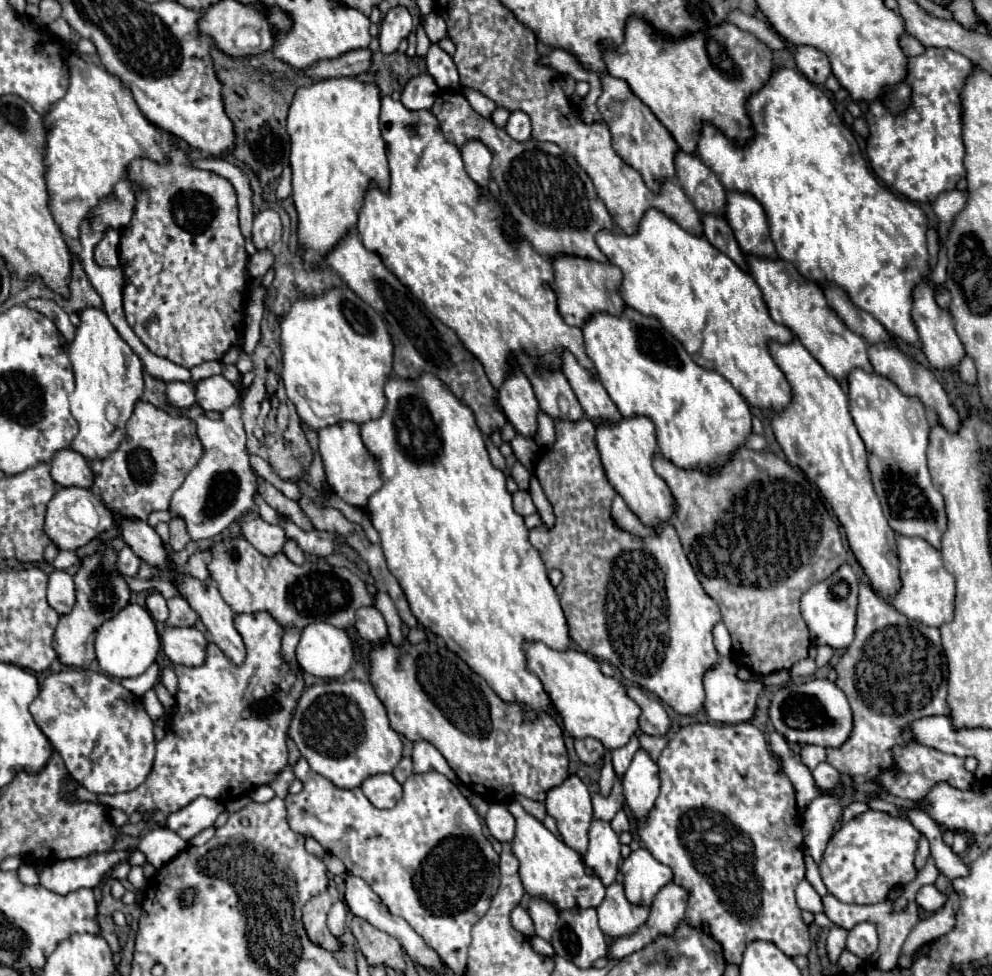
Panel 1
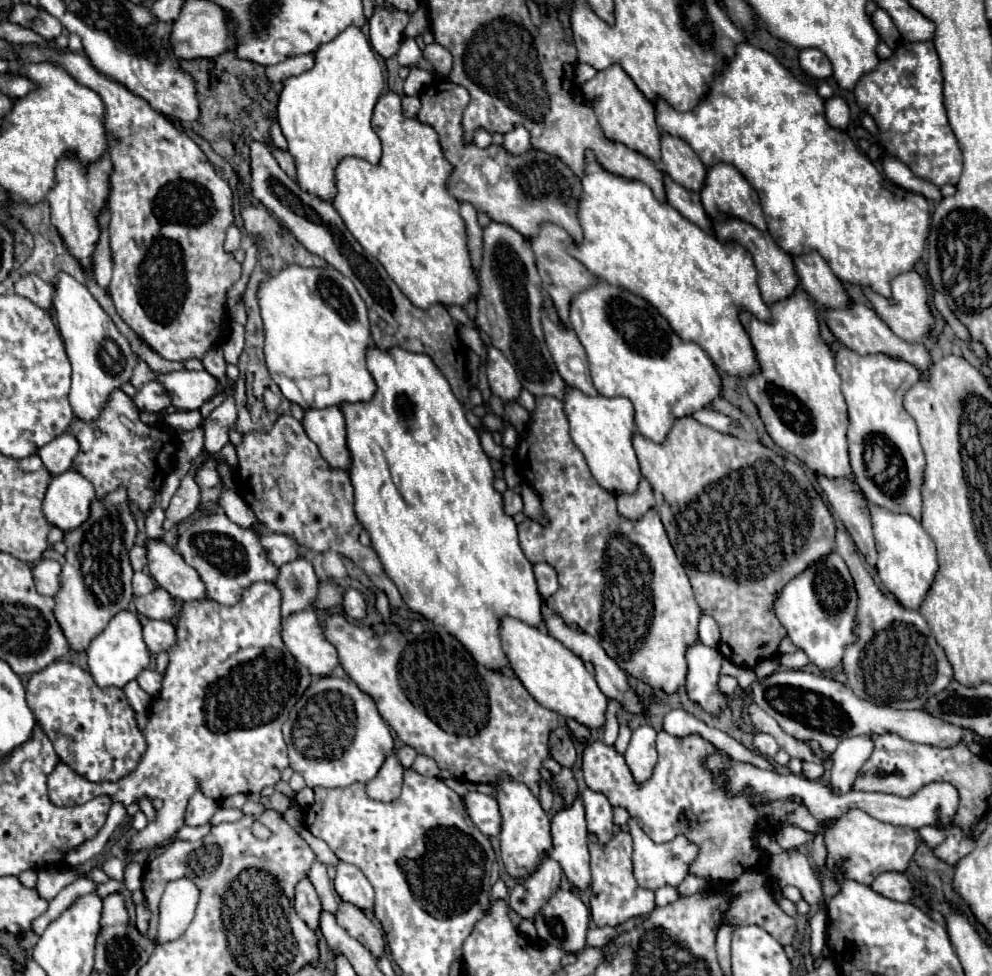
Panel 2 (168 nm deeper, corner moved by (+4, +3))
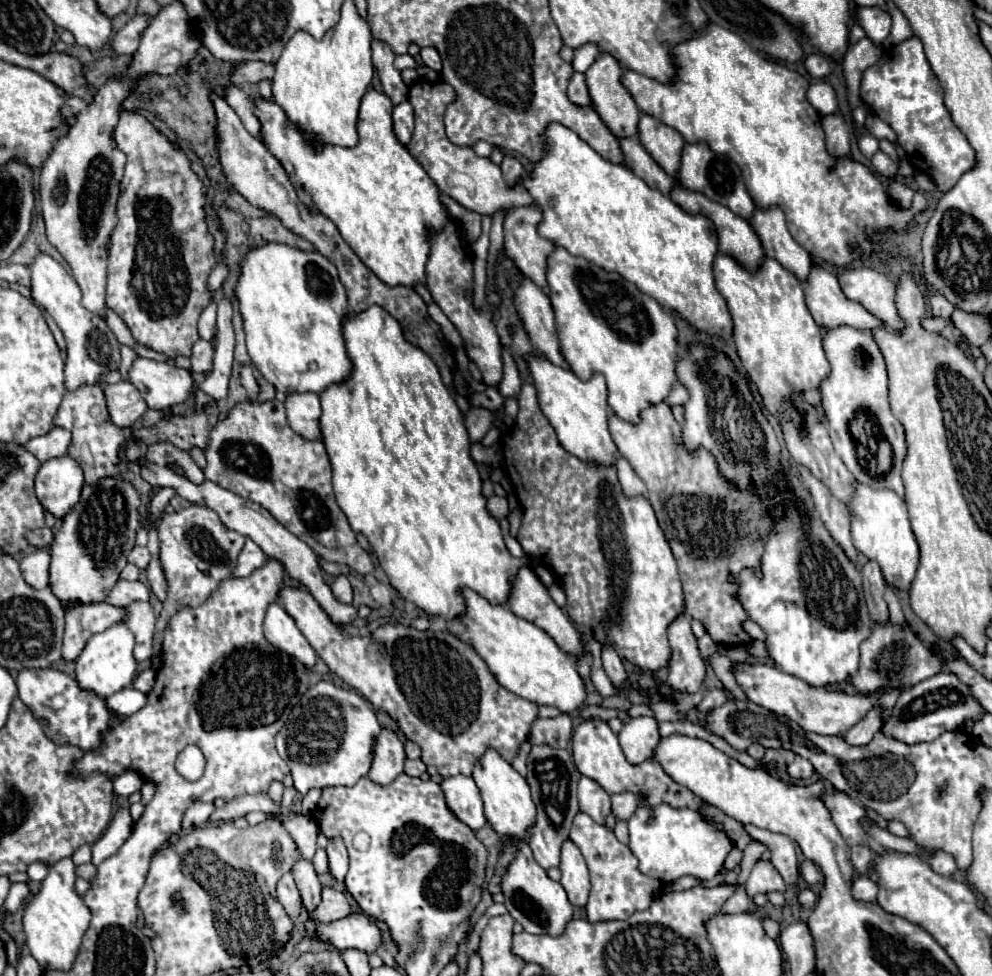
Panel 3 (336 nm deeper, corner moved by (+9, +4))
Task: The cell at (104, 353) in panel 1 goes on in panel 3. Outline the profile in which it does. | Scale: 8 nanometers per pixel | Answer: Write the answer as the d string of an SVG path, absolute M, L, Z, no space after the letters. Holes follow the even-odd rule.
M41 253L31 265L31 293L33 299L39 301L51 317L57 321L63 337L67 341L67 355L65 355L65 389L77 391L83 385L99 383L103 373L117 371L121 363L121 351L115 333L107 327L107 323L83 307L81 303L81 289L75 279L59 265L53 257Z

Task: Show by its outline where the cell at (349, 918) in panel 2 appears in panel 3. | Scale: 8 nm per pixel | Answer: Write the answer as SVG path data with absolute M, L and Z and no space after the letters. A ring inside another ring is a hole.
M325 887L323 889L323 899L317 911L311 913L311 919L319 919L321 923L333 923L339 919L345 919L351 915L351 905L347 897L339 889Z

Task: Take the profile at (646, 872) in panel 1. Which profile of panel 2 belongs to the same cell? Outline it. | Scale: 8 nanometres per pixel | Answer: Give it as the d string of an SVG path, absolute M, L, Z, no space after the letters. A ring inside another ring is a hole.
M628 820L630 826L630 834L634 840L634 876L638 880L638 884L642 888L648 890L656 890L660 886L678 886L686 876L688 876L688 866L694 862L694 858L698 856L698 844L690 842L686 836L678 834L674 840L664 842L664 844L654 844L654 840L650 840L648 834L644 834L644 830L636 824L636 820Z

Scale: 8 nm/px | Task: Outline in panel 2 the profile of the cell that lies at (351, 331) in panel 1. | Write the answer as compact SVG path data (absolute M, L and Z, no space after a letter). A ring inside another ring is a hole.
M288 264L278 274L262 280L256 296L264 324L266 366L285 398L306 409L320 404L340 406L342 402L366 402L374 396L376 384L366 368L366 348L372 344L368 310L350 278L332 266L304 268Z

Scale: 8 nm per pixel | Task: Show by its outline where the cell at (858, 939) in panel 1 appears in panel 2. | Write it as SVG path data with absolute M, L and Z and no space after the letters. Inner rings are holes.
M872 734L866 736L854 736L842 740L838 744L836 752L832 754L832 770L830 770L830 784L834 786L836 794L844 794L852 790L852 784L862 768L862 764L870 758L870 752L874 750L874 738Z

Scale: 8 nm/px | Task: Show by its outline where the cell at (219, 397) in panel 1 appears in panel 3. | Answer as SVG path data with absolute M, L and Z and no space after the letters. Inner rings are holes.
M143 357L133 363L129 375L151 409L169 409L185 403L195 387L191 371Z

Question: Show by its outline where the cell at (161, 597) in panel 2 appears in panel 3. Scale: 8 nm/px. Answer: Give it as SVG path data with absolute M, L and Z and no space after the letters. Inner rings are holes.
M119 581L113 591L107 597L107 603L117 605L117 607L127 607L135 601L149 601L151 597L151 589L147 585L143 585L141 581Z

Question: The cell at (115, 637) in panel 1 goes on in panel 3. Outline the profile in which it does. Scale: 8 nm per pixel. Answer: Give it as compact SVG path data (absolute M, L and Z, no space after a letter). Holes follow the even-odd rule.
M115 623L113 627L105 629L103 633L93 635L85 649L81 651L81 655L77 657L77 669L75 669L75 677L79 681L81 687L95 691L101 697L109 697L117 691L121 691L121 687L129 687L135 673L137 673L137 661L133 657L133 633L129 631L129 627L125 623Z

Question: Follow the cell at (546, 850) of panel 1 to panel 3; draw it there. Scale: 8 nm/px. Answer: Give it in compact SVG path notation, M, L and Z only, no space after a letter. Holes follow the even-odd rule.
M493 749L485 751L481 761L477 763L477 767L473 769L473 779L475 779L477 787L479 787L483 803L485 803L485 817L491 823L491 827L495 829L495 833L503 839L497 869L495 869L495 875L491 877L491 881L489 881L489 891L495 895L495 893L499 893L501 879L507 873L509 863L517 855L517 843L525 841L529 829L535 823L537 809L535 809L535 803L531 799L531 789L529 789L527 781L509 763L505 763L505 759L501 759L497 755L497 751L493 751Z

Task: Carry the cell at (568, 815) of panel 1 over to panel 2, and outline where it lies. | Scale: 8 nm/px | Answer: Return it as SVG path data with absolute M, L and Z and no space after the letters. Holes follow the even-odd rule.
M576 800L572 808L562 808L552 818L552 848L544 858L558 860L568 882L578 890L590 886L590 854L588 854L588 828L584 820L582 800Z

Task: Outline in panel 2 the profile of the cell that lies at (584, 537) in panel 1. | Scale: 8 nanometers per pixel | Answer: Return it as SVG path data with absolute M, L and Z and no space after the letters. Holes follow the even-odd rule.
M538 396L538 398L536 398L536 410L530 414L528 430L522 434L518 446L520 446L520 452L518 452L518 448L516 448L516 462L522 464L522 476L524 476L524 478L530 482L530 486L538 492L538 496L540 496L540 500L542 500L542 514L544 514L544 520L548 522L548 526L542 526L540 522L536 522L536 520L532 520L532 518L526 518L526 520L518 526L518 540L520 540L520 548L522 548L524 556L526 556L532 564L536 564L536 562L546 562L546 564L554 566L556 572L558 572L560 588L558 588L556 594L552 594L550 598L546 598L548 606L550 606L556 614L560 614L560 616L566 620L566 624L578 626L582 632L590 634L590 636L606 650L606 654L608 654L610 658L614 658L614 660L618 662L618 666L624 668L630 676L636 676L636 678L640 678L640 680L644 680L644 682L650 684L654 690L664 690L666 694L676 692L678 688L684 686L684 680L686 680L686 658L684 658L684 654L686 654L686 648L698 640L696 628L698 628L698 620L700 620L700 616L702 616L702 610L700 610L700 606L698 606L696 600L694 600L694 592L692 592L692 586L690 586L690 582L688 582L688 576L686 576L682 564L678 562L678 558L676 558L676 554L674 554L674 548L672 548L672 544L670 544L670 540L668 540L668 536L666 536L666 530L664 530L664 526L662 526L662 520L660 520L658 512L656 512L654 508L650 508L650 512L646 512L646 516L642 516L642 520L626 520L624 516L618 516L618 510L616 510L616 496L610 494L610 492L606 492L606 490L594 480L594 476L590 474L588 464L586 464L582 452L574 446L574 442L572 442L572 438L570 438L570 434L568 434L568 420L566 420L562 402L556 400L554 396Z

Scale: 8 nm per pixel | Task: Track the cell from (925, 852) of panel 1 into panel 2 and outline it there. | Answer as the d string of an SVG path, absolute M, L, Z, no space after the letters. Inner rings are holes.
M884 872L882 876L878 876L874 880L874 884L870 888L874 888L874 892L878 892L890 900L896 900L896 902L910 902L914 896L910 878L900 872Z

